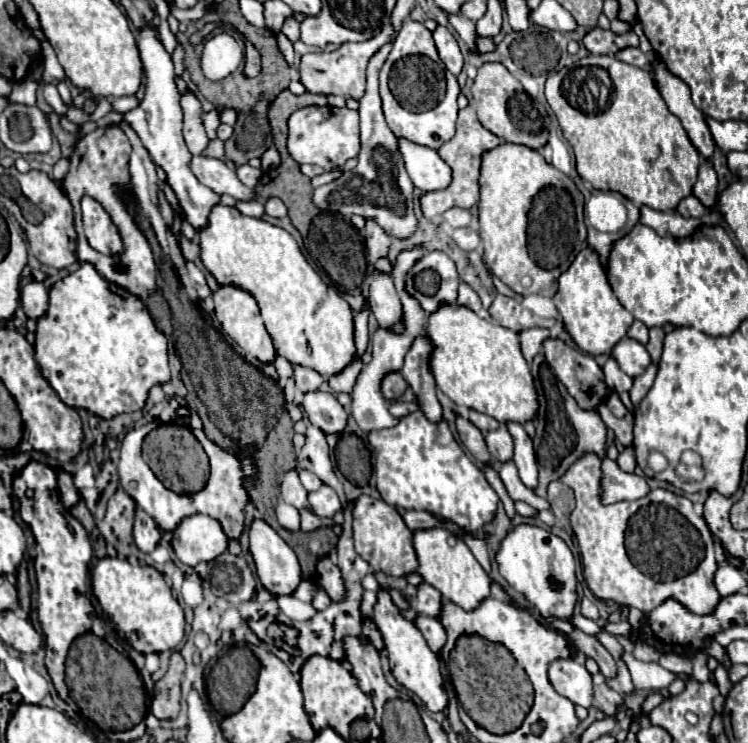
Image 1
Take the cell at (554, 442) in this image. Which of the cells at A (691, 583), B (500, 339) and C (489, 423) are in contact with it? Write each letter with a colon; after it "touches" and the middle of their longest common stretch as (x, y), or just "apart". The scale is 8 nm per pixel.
A: touches (580, 458)
B: touches (540, 398)
C: apart

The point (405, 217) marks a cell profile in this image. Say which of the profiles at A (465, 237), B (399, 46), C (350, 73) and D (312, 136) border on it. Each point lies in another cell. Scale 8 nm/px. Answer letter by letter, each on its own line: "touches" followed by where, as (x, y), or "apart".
A: apart
B: touches (380, 96)
C: touches (366, 69)
D: touches (359, 133)

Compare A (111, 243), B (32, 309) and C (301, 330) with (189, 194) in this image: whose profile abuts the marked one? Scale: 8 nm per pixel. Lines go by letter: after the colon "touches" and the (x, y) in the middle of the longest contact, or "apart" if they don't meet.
A: apart
B: apart
C: touches (208, 217)

